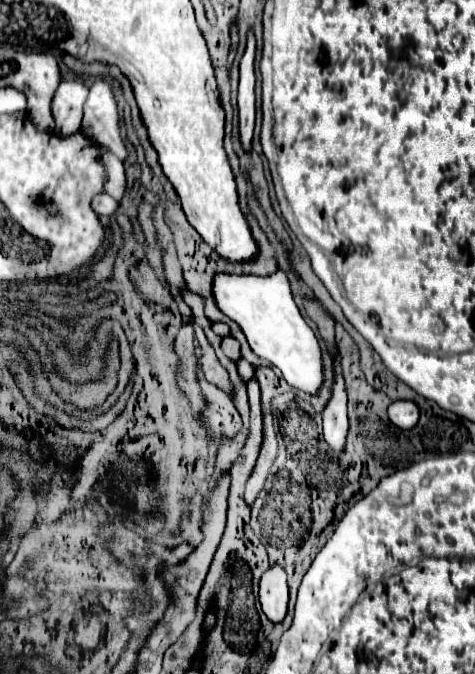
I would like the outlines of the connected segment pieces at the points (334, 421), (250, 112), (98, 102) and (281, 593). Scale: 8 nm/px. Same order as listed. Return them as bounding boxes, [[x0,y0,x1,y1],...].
[[323,356,349,450],[239,34,255,150],[81,78,129,162],[259,566,287,622]]

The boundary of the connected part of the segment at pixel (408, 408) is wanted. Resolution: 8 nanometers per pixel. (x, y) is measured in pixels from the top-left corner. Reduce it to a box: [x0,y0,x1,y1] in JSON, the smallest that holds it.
[389,400,419,430]

